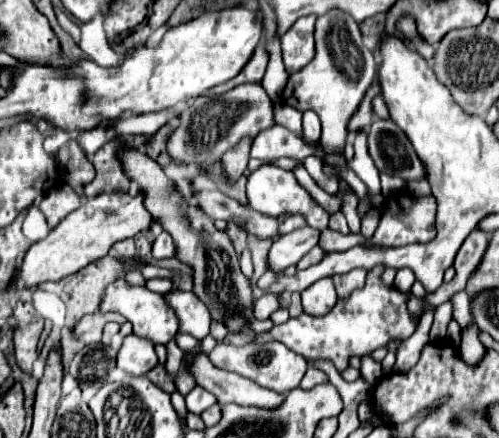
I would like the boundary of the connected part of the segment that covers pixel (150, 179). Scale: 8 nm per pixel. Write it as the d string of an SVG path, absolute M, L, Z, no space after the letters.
M122 148L122 162L126 162L130 178L138 182L138 190L146 190L146 208L150 208L150 214L154 214L154 218L158 218L158 224L174 238L176 258L194 268L194 294L210 308L212 320L224 322L230 330L248 330L242 314L250 314L252 290L248 278L240 272L238 256L226 232L218 232L212 220L206 218L200 208L190 206L186 198L178 194L174 182L162 172L158 162L154 162L150 156L146 156L140 150Z

